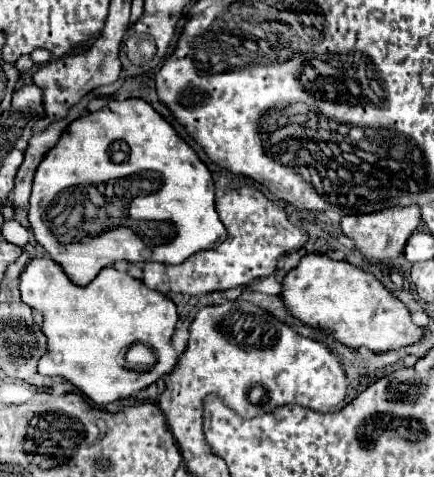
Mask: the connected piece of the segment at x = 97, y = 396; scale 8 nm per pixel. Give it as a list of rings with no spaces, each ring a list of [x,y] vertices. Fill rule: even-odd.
[[[34,258],[28,262],[24,272],[20,274],[18,290],[20,290],[22,302],[42,312],[44,316],[42,332],[48,338],[48,352],[46,356],[40,358],[38,372],[44,376],[66,378],[98,406],[104,406],[116,400],[126,400],[134,392],[148,388],[158,378],[170,374],[178,366],[178,354],[172,346],[172,334],[174,334],[174,326],[178,320],[176,304],[164,294],[148,290],[148,286],[144,286],[142,280],[136,280],[126,272],[118,272],[116,268],[104,268],[88,286],[82,288],[82,286],[72,284],[70,278],[62,272],[62,268],[54,260]],[[136,342],[148,346],[154,352],[156,362],[152,366],[132,366],[130,368],[126,364],[126,352]]]

